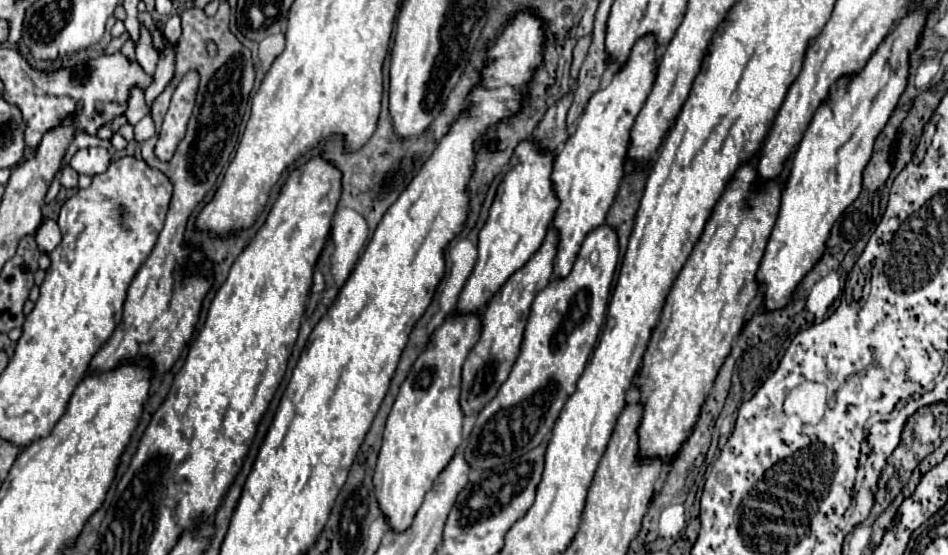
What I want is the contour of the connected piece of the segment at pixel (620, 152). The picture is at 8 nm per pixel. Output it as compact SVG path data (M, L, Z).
M652 36L640 38L632 48L626 66L614 74L612 82L604 90L598 90L590 98L582 118L578 120L576 132L566 140L564 150L554 160L552 186L560 202L550 224L558 234L554 278L566 278L566 274L570 274L570 266L574 266L574 258L578 256L578 250L586 234L602 226L606 220L606 214L614 202L620 180L624 176L630 130L654 82L656 58L658 54L654 38Z

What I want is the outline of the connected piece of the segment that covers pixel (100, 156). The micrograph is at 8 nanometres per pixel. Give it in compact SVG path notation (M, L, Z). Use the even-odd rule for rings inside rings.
M84 148L78 150L74 154L74 158L70 160L70 166L78 172L78 174L86 174L86 176L96 176L108 170L112 162L112 154L106 148Z

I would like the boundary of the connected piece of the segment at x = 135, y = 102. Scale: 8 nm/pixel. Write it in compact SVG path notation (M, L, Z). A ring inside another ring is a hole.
M134 88L130 92L130 100L128 100L128 110L126 110L126 118L132 126L136 126L144 116L146 116L148 108L146 108L146 102L144 102L144 94L142 90Z

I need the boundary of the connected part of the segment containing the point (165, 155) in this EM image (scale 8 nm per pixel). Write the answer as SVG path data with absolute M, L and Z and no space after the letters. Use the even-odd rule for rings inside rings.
M190 70L188 74L182 76L178 86L174 88L172 102L168 108L168 114L164 116L162 130L158 134L156 142L156 156L164 162L168 162L174 156L174 150L178 148L178 142L186 134L186 126L190 120L190 114L194 110L194 98L198 94L198 72Z

